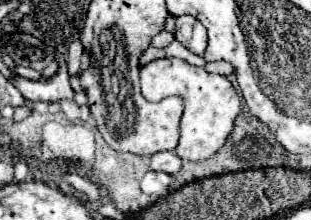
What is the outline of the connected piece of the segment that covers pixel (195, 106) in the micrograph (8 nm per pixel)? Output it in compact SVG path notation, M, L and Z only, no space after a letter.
M178 57L156 59L140 69L140 87L146 101L160 101L170 95L184 99L184 119L180 121L180 141L176 153L184 161L202 161L212 157L234 129L234 119L240 113L240 95L224 75L206 73L202 67L188 65Z

